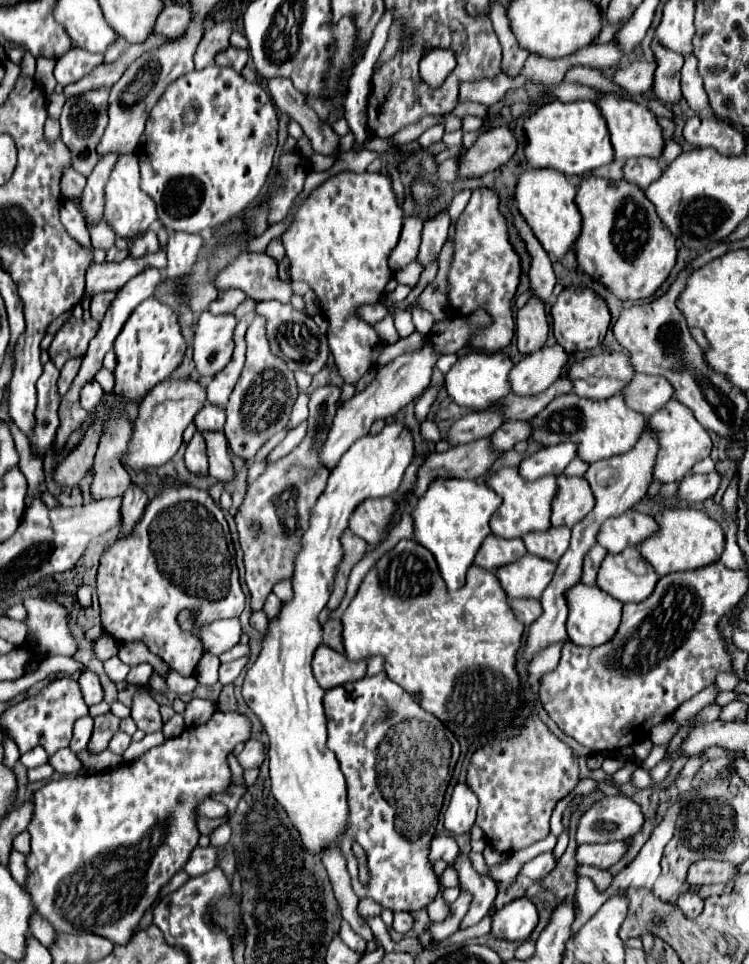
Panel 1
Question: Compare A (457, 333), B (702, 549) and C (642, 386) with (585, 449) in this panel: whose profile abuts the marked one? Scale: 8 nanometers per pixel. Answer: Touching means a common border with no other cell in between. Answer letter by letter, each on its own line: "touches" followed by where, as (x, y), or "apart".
A: apart
B: apart
C: touches (631, 406)

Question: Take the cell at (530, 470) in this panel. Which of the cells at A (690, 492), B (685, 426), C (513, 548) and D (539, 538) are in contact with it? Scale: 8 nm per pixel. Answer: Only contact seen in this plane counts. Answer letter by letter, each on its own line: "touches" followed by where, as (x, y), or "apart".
A: apart
B: apart
C: apart
D: apart

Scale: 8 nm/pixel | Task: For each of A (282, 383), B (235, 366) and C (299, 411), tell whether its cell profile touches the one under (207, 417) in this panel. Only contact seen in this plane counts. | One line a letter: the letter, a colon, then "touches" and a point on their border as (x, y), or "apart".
A: touches (225, 420)
B: touches (215, 405)
C: apart

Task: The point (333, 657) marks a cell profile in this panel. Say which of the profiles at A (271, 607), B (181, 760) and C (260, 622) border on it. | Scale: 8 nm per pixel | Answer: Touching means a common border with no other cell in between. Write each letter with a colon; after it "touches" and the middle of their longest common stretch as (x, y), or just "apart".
A: apart
B: apart
C: apart

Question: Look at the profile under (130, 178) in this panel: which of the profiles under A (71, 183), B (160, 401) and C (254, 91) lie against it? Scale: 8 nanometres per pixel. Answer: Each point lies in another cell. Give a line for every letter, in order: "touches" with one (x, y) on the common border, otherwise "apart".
A: apart
B: apart
C: touches (142, 189)

